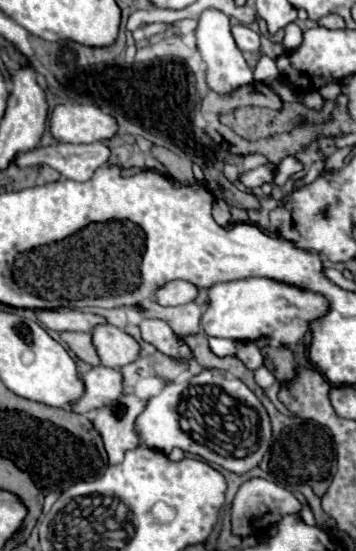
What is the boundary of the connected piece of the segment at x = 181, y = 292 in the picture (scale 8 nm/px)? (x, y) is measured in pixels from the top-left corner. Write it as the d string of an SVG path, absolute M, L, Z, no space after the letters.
M170 281L168 285L162 285L160 289L156 289L154 301L158 305L172 307L172 305L190 303L196 295L198 295L198 287L186 287L184 281Z

